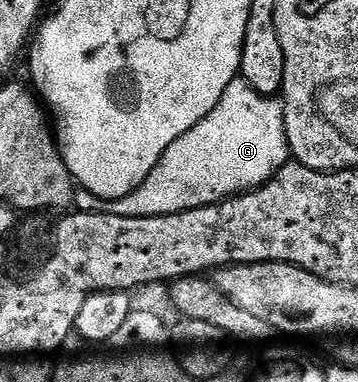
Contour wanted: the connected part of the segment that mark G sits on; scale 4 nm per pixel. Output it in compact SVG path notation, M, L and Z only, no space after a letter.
M238 79L229 84L227 91L223 91L223 99L215 103L215 111L211 111L207 119L187 131L187 135L175 139L175 143L163 151L163 159L155 163L151 175L143 179L137 190L118 201L104 202L103 209L104 212L124 217L158 217L215 205L227 197L235 197L238 193L248 193L251 189L266 185L290 160L284 104L277 97L264 97L256 93L246 81Z

